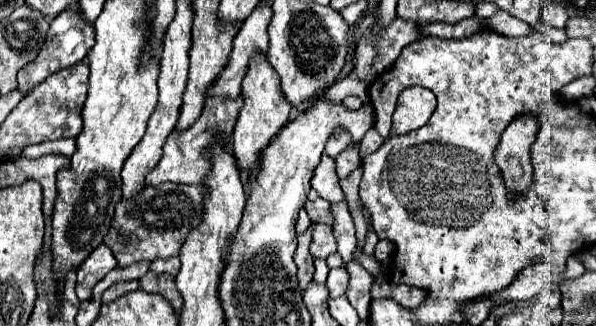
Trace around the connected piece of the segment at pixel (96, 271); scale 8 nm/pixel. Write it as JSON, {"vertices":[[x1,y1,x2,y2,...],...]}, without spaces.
{"vertices":[[102,243,96,251,90,253,90,257,78,267,78,281,76,281,76,295,80,301,92,295,94,285,116,267,116,259,112,251]]}

